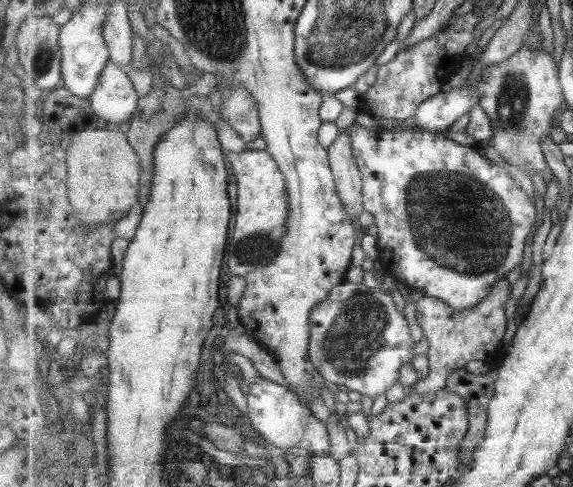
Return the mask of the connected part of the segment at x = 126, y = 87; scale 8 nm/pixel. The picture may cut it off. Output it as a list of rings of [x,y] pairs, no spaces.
[[[111,60],[103,70],[99,86],[89,98],[94,112],[116,129],[126,128],[126,123],[136,114],[140,100],[133,81]]]

